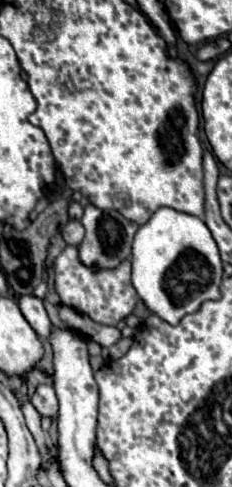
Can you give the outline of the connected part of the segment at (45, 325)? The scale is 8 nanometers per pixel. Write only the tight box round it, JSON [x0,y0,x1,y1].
[19,295,51,339]

